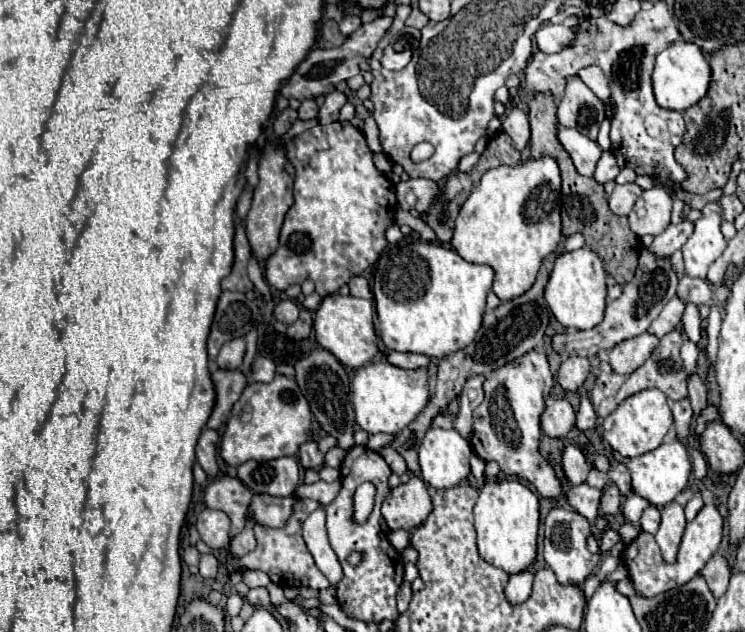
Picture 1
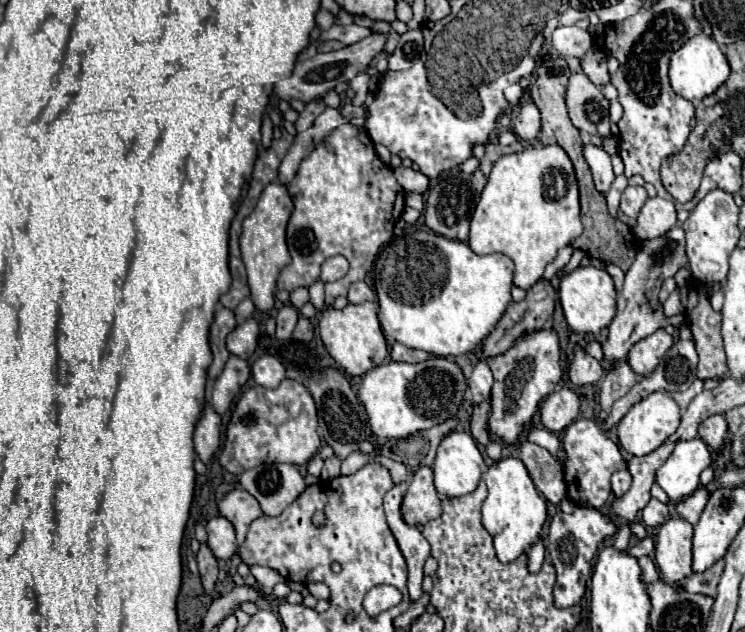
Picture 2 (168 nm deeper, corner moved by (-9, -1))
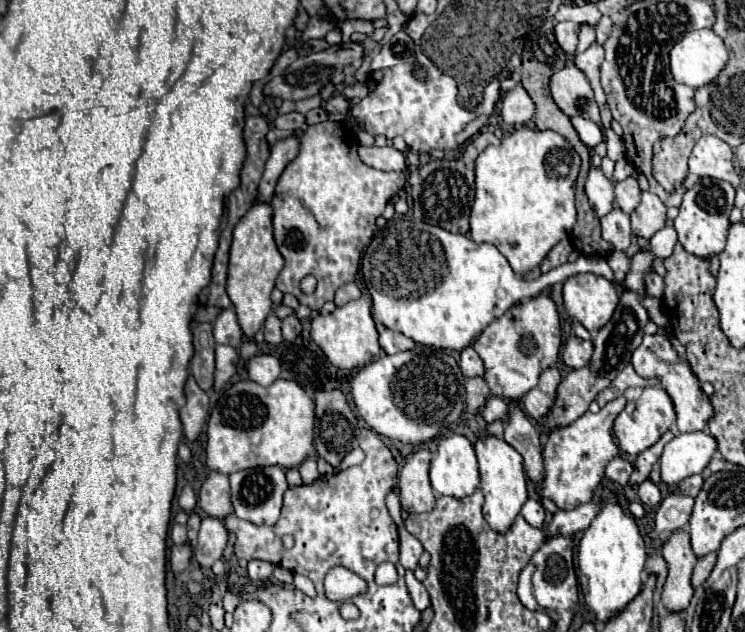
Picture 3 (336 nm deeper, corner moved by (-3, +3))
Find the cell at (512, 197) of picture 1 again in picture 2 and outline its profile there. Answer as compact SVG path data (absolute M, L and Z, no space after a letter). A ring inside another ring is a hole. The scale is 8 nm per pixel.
M528 146L528 148L524 148L524 150L518 152L518 154L502 156L502 158L494 164L494 168L492 168L492 172L490 172L490 176L488 176L488 184L484 186L484 192L482 192L478 204L476 204L474 214L472 214L468 246L470 246L476 254L480 254L480 256L496 254L496 252L508 256L508 258L516 264L516 268L514 268L514 284L516 284L518 288L522 288L522 290L530 290L530 288L542 278L544 268L558 256L558 250L562 250L564 246L568 246L576 236L580 236L580 232L582 232L582 222L580 222L580 204L578 204L578 182L576 182L574 168L572 168L572 162L570 162L568 154L566 154L560 146Z

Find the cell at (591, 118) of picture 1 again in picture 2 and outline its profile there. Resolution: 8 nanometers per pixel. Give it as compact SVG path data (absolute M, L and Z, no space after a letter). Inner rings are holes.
M584 72L570 76L566 92L568 116L586 136L610 136L610 102Z

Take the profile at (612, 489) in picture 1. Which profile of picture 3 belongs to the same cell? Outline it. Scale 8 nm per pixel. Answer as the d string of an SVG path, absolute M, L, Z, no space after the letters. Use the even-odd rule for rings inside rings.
M624 456L612 458L610 464L606 466L606 476L608 476L612 482L622 484L622 486L628 484L632 472L634 472L634 466L632 466L632 462L628 462Z

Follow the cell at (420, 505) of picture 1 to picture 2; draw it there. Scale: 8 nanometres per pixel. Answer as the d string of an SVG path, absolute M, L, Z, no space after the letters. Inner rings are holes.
M428 466L418 468L402 500L402 520L410 526L424 526L426 522L438 518L440 512L442 506L434 488L432 470Z

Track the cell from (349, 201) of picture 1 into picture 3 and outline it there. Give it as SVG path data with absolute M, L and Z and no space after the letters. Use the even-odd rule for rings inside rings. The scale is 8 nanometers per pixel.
M320 122L308 126L300 136L298 156L284 168L278 178L274 196L272 196L272 228L276 246L284 258L284 268L276 278L276 288L280 292L290 292L298 298L300 304L306 304L310 310L318 312L324 302L334 300L334 294L340 286L354 282L360 258L364 248L370 244L376 230L376 218L384 212L388 200L404 186L404 172L382 172L370 168L358 160L358 142L352 134L346 134L338 122ZM312 274L318 280L318 288L312 296L304 296L298 288L298 282Z

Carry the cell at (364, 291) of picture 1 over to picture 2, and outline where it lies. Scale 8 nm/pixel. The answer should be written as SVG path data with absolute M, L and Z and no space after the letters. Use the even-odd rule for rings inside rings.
M354 282L350 286L350 290L348 290L348 300L352 304L362 304L362 302L374 300L374 292L372 292L372 288L366 282Z

